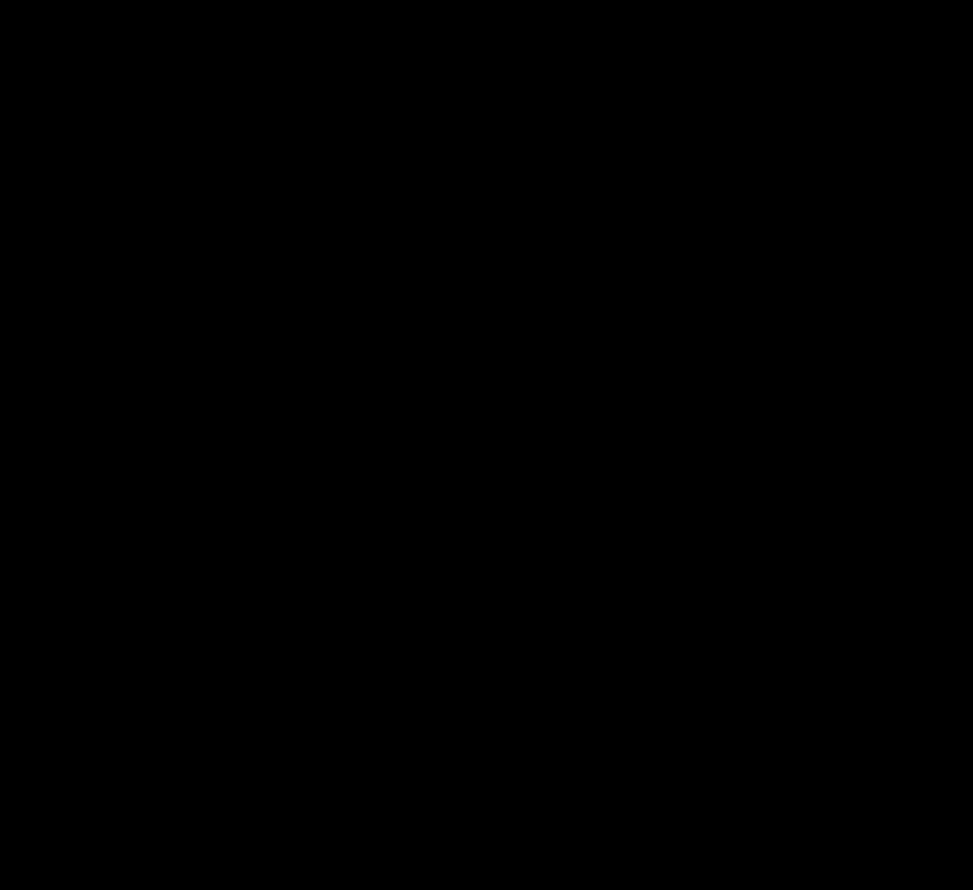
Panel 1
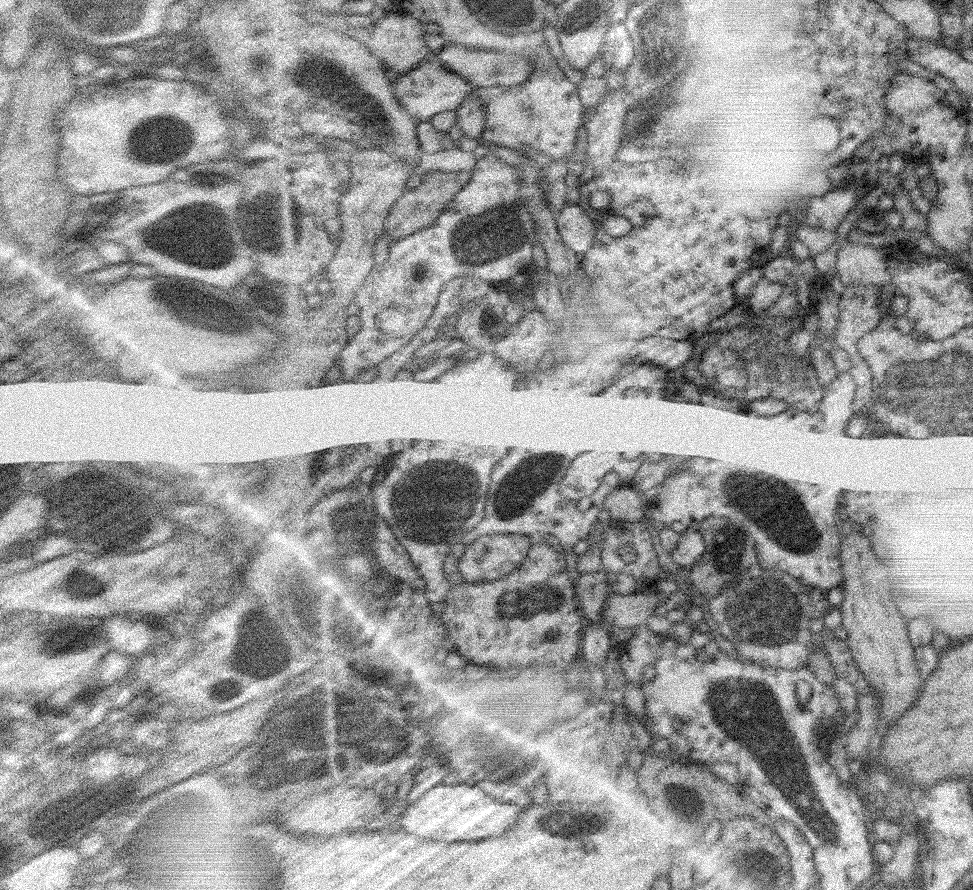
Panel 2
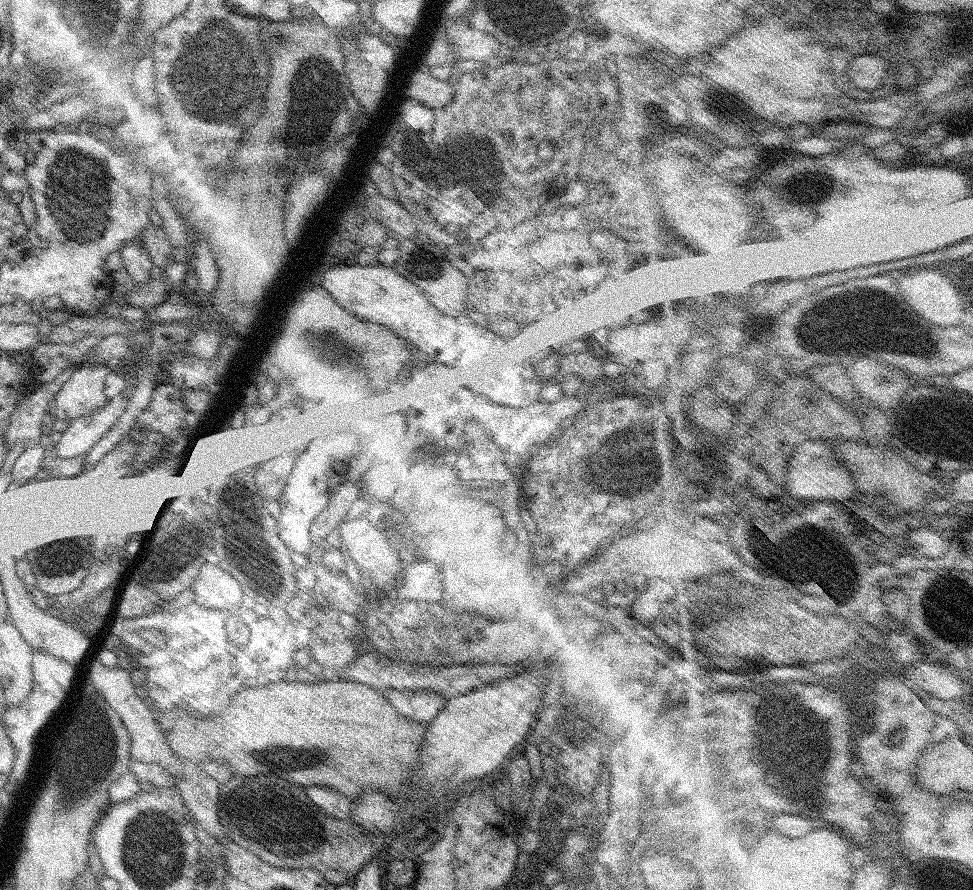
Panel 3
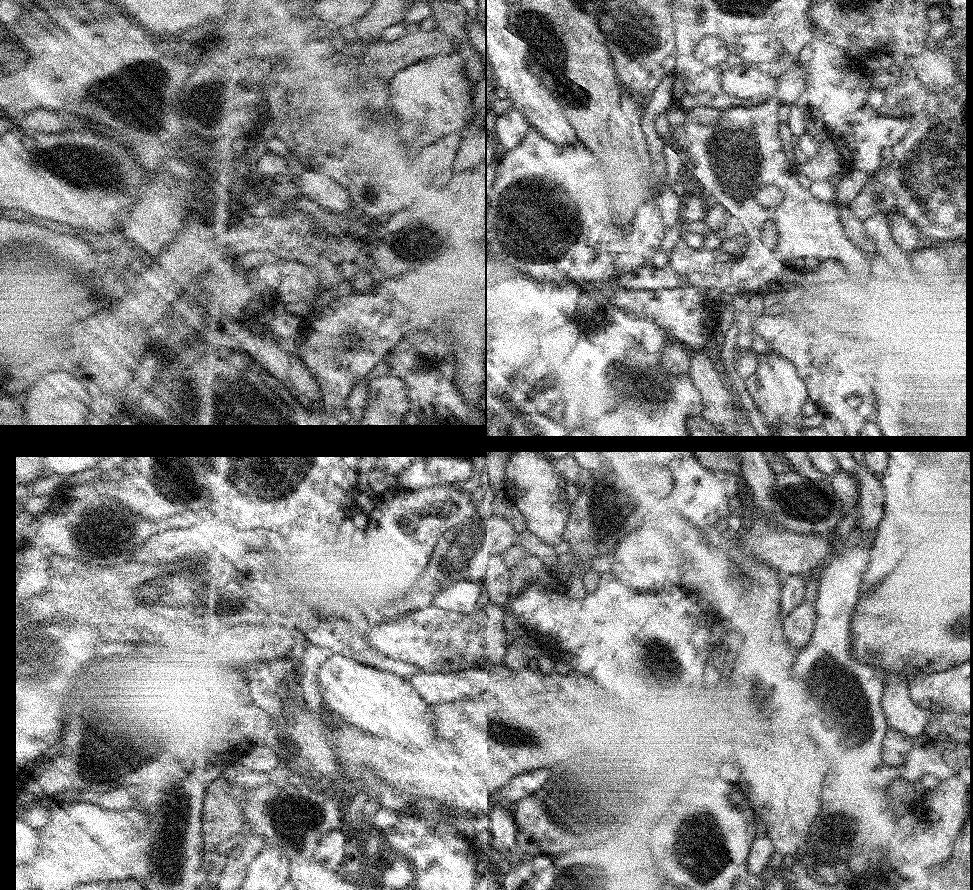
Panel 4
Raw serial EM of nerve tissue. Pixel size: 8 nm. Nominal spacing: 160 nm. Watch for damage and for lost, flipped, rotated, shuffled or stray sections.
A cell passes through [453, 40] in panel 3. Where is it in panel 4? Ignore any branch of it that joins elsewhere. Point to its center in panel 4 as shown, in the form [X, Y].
[342, 10]

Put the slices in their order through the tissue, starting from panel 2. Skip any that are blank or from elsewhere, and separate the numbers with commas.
2, 4, 3

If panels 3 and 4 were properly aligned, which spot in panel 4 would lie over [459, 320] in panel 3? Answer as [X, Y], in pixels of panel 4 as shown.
[386, 303]

